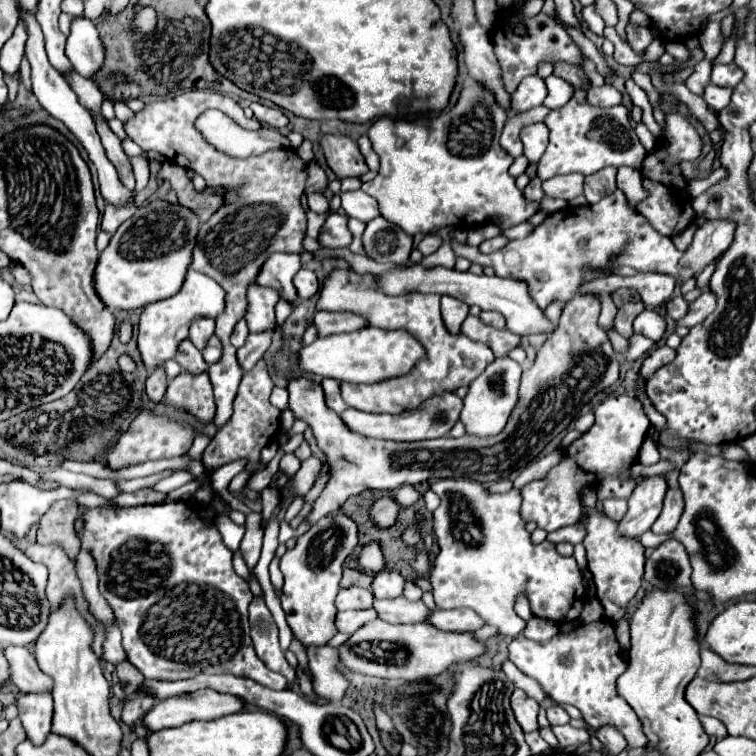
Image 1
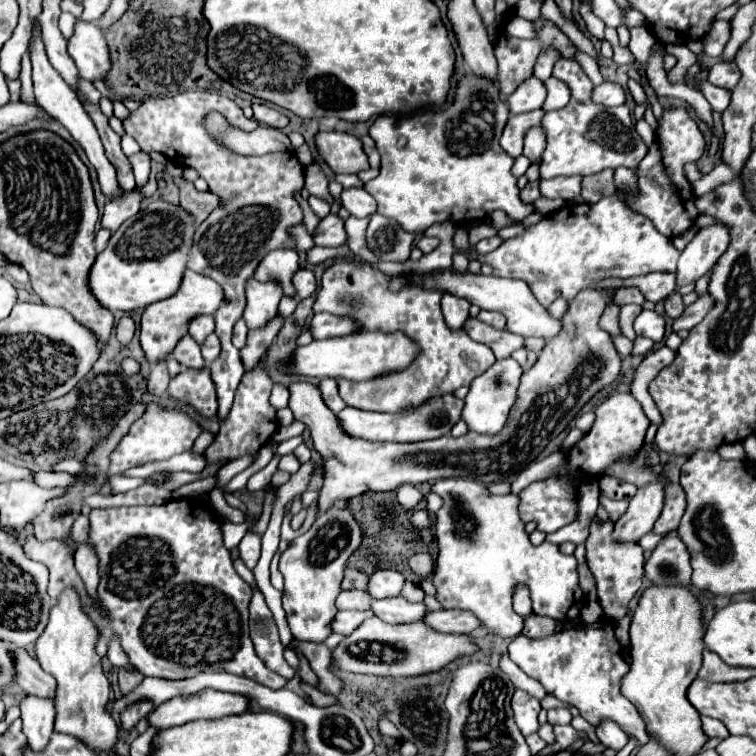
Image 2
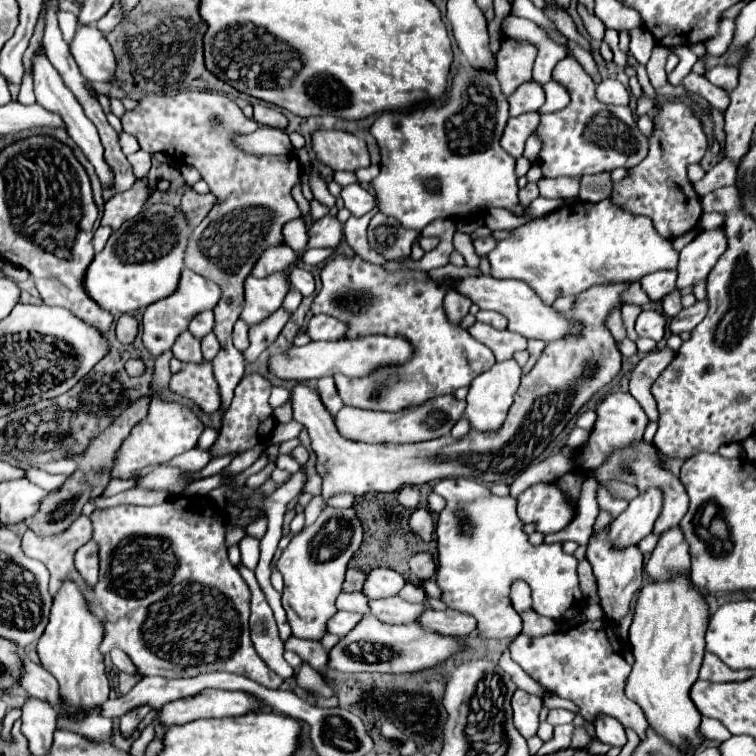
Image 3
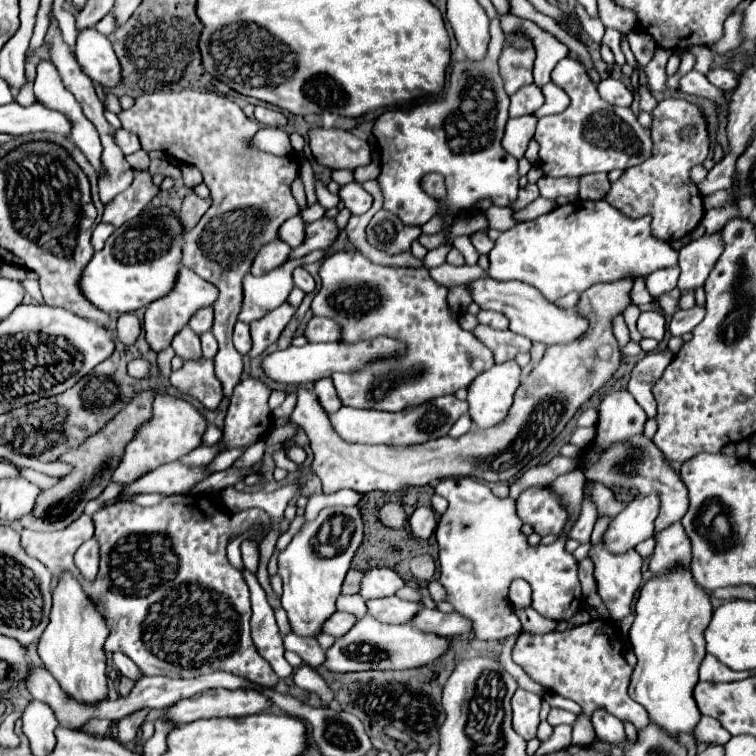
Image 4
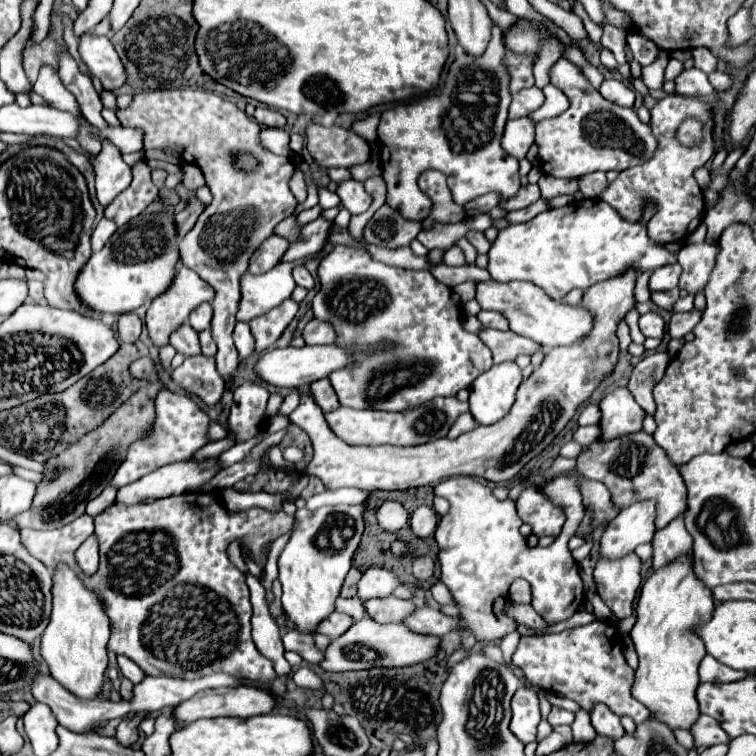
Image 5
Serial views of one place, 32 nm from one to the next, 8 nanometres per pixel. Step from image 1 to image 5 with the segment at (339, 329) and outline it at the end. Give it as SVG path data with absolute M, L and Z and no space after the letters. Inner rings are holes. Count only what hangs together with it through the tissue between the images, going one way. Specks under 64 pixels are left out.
M310 320L302 332L302 338L308 346L314 344L332 344L336 340L336 332L328 322L320 322L320 320Z

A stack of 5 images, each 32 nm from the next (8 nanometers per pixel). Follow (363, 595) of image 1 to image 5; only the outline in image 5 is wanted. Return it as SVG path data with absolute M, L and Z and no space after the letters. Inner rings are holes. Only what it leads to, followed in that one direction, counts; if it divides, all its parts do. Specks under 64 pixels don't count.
M354 596L354 598L342 598L342 602L344 602L344 606L338 612L352 616L354 622L364 616L364 606L362 606L362 600L358 596Z

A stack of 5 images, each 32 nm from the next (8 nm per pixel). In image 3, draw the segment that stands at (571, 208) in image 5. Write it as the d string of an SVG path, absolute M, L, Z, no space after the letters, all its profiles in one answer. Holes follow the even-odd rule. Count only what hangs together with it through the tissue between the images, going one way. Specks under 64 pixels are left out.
M574 200L570 204L560 206L558 210L534 218L518 228L514 228L508 236L500 238L496 248L488 254L490 274L494 278L514 278L532 286L546 304L552 304L558 296L580 294L594 284L604 282L622 282L622 280L638 280L656 270L670 270L678 264L678 252L672 248L668 240L664 240L652 226L648 216L632 216L622 208L614 206L610 200L600 202L582 202Z

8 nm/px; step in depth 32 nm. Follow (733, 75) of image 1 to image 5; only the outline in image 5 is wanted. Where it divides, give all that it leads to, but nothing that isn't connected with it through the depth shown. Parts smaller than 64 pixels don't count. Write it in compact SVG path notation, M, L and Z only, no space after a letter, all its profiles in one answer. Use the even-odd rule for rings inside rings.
M720 70L708 74L708 80L710 80L710 84L712 84L716 90L728 90L730 84L732 84L730 76L728 76L726 72L720 72Z

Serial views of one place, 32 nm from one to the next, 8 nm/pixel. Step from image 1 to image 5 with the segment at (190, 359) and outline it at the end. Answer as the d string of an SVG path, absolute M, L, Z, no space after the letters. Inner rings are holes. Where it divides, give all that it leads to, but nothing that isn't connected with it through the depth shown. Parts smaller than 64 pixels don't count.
M184 322L180 328L176 328L176 332L172 332L170 336L170 344L182 352L184 356L196 356L200 354L200 342L198 342L198 332Z

